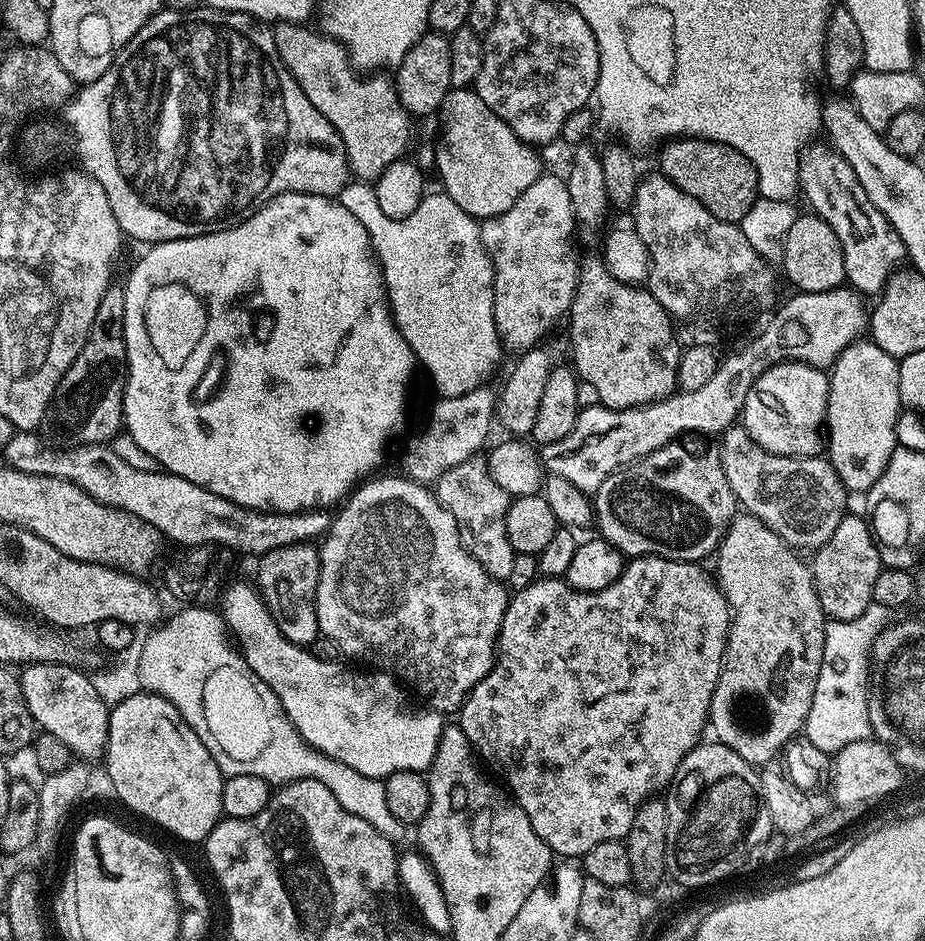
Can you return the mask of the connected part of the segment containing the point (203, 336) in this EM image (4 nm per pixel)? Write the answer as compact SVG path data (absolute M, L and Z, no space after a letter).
M287 192L276 196L270 203L259 208L246 222L242 222L233 228L227 228L221 232L211 232L205 236L191 236L188 240L167 240L161 244L153 244L148 252L132 268L128 280L124 284L126 294L126 330L124 341L126 342L126 383L124 386L124 422L123 427L132 440L146 450L156 459L157 465L165 472L173 472L176 476L186 478L222 498L236 504L240 508L249 510L263 510L266 512L306 512L309 510L328 510L331 504L339 505L380 464L384 456L384 447L392 436L392 431L404 420L404 407L408 404L407 380L412 376L412 367L417 367L418 361L412 355L410 346L402 334L397 330L392 321L392 314L388 307L388 298L384 291L384 278L380 271L380 265L376 259L376 253L372 250L372 240L368 237L367 230L346 210L346 206L340 204L339 199L327 196L311 196L301 192Z

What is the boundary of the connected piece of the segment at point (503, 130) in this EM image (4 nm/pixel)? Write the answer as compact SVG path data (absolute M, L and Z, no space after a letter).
M467 87L449 91L444 99L440 118L443 118L444 122L440 140L435 145L435 171L438 170L445 195L477 220L485 220L505 213L518 200L522 191L543 175L544 168L537 154L539 151L533 145L518 139L510 126L482 101L475 89Z

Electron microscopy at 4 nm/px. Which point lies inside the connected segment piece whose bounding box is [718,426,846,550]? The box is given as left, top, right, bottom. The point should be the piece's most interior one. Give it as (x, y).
(801, 498)

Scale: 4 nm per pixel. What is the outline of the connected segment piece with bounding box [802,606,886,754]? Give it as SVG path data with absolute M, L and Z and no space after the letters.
M879 606L867 608L862 615L853 620L828 620L824 625L824 649L822 666L818 670L818 682L814 686L814 698L810 702L810 714L804 722L803 735L818 750L835 754L850 742L867 740L872 736L872 723L868 713L868 674L870 671L870 653L876 636L886 626L885 609Z

